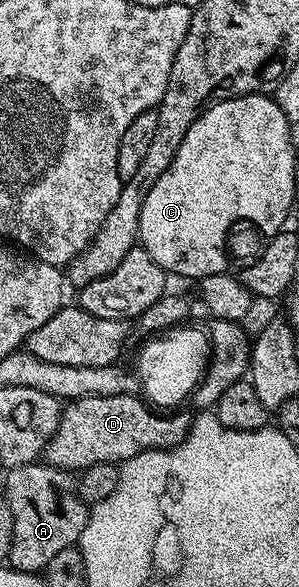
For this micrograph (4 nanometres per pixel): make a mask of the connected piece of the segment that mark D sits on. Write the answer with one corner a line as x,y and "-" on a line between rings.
86,395
83,399
68,402
63,407
57,433
47,443
42,458
49,467
75,473
94,463
118,465
142,451
174,447
190,432
190,418
175,415
166,419
163,416
166,414
151,413
152,408
135,395

